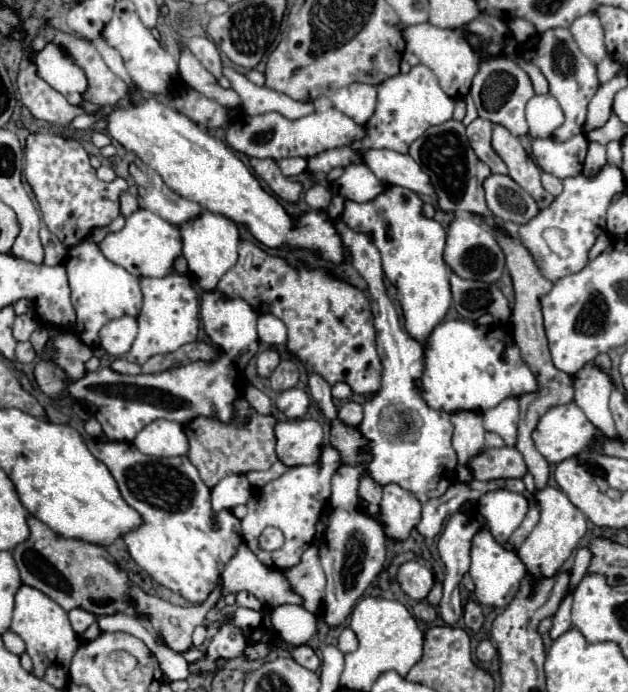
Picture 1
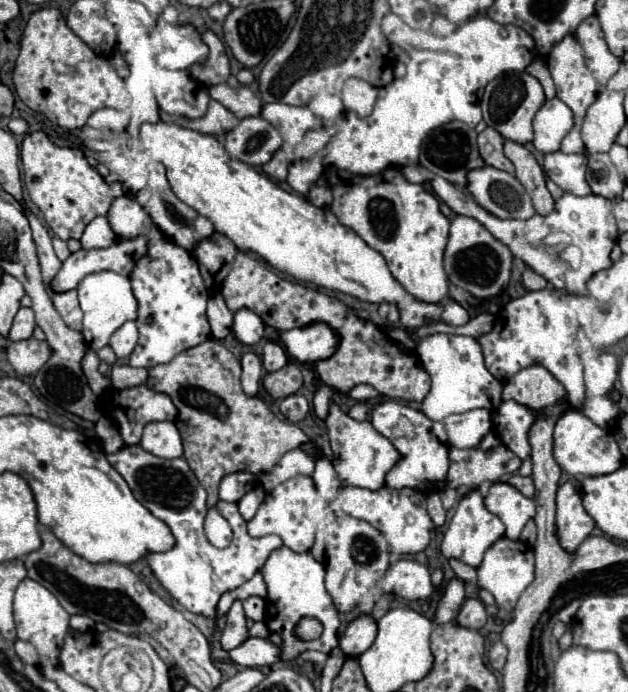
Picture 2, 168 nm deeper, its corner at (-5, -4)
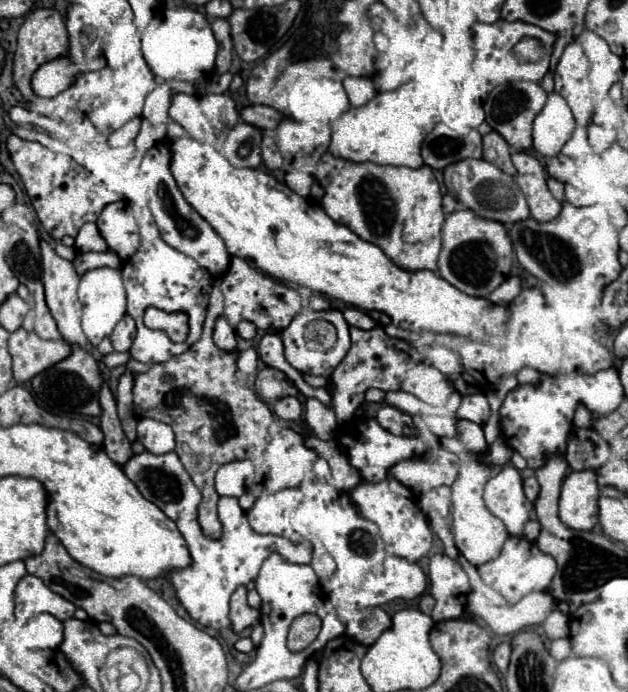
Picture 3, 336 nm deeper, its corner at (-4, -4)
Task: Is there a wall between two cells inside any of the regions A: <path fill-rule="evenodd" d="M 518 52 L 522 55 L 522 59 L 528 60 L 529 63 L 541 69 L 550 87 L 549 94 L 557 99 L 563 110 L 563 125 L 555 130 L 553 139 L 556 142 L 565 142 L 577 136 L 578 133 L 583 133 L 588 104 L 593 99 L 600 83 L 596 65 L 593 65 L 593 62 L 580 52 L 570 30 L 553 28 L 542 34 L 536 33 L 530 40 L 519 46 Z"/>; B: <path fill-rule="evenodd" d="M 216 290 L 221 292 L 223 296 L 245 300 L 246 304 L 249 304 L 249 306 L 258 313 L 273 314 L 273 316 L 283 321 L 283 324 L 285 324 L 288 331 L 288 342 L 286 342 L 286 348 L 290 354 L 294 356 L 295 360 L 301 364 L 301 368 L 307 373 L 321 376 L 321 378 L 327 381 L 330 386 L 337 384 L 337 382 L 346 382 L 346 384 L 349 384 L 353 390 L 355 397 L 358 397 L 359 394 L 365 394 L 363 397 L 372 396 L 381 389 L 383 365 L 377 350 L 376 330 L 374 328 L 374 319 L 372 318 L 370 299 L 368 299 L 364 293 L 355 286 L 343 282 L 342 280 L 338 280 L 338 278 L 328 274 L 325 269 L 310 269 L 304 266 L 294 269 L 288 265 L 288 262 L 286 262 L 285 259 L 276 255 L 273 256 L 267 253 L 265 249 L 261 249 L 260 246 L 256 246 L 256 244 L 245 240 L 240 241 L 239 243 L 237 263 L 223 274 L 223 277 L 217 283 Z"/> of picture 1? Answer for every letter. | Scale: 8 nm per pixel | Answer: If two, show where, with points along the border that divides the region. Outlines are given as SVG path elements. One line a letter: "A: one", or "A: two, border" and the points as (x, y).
A: one
B: one

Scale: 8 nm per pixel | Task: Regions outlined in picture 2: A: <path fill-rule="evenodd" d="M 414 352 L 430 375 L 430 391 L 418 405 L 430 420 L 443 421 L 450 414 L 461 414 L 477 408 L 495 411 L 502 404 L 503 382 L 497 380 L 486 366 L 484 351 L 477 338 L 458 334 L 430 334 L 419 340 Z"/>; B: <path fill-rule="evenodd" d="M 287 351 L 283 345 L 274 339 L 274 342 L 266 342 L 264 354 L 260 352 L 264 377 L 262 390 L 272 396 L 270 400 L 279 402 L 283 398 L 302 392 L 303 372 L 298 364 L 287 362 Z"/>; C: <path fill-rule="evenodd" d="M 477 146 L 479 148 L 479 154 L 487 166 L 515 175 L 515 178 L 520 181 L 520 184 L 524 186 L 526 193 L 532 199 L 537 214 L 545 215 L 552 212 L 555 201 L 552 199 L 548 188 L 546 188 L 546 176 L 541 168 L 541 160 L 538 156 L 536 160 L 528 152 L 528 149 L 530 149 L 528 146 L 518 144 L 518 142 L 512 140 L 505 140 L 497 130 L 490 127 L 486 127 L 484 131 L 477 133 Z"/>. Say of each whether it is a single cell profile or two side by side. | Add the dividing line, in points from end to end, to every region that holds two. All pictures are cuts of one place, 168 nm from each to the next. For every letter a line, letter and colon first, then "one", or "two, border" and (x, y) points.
A: one
B: two, border (288, 362), (275, 371), (264, 373)
C: two, border (505, 140), (502, 144), (502, 150), (505, 157), (513, 165), (514, 173)

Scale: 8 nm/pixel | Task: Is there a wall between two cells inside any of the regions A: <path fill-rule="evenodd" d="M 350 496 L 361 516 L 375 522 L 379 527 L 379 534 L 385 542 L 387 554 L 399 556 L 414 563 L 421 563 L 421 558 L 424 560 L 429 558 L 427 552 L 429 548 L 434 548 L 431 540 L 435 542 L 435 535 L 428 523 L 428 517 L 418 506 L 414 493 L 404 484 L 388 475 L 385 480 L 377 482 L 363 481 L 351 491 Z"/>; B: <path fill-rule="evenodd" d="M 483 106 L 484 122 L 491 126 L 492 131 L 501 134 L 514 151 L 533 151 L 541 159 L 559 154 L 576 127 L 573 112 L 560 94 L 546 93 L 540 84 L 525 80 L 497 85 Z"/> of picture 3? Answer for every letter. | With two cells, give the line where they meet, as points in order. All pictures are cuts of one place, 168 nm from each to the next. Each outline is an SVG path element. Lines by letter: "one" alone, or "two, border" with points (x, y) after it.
A: one
B: two, border (548, 93), (544, 105), (534, 117), (532, 124), (533, 150)

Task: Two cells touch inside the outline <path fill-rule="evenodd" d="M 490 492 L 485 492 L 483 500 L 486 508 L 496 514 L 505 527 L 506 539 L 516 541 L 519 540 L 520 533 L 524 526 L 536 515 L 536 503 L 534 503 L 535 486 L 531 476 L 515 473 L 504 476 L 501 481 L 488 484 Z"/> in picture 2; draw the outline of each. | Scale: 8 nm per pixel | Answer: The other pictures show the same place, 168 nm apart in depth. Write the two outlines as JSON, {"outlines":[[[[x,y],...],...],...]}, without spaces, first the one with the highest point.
{"outlines":[[[[515,473],[504,476],[501,479],[501,482],[516,488],[516,490],[520,491],[526,498],[533,498],[535,495],[535,486],[531,476]]],[[[501,481],[488,484],[490,492],[485,492],[483,500],[486,508],[496,514],[505,527],[506,539],[519,540],[524,526],[536,515],[536,503],[526,498],[520,491]]]]}

